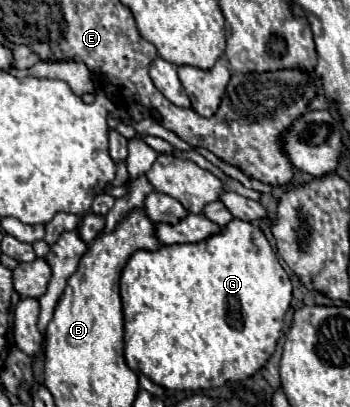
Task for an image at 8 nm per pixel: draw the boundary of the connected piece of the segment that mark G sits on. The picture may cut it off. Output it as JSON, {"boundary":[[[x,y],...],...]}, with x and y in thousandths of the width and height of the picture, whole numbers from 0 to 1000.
{"boundary":[[[666,538],[626,577],[609,577],[586,587],[580,597],[529,597],[529,602],[466,602],[449,617],[391,617],[374,627],[363,651],[346,671],[346,740],[351,740],[354,776],[354,872],[363,897],[414,926],[426,926],[437,941],[471,951],[471,956],[511,956],[511,961],[563,961],[563,956],[609,956],[631,951],[649,936],[689,936],[717,926],[729,912],[740,912],[757,887],[786,862],[791,833],[809,808],[814,769],[831,744],[831,686],[814,671],[814,661],[797,651],[786,617],[774,612],[763,582],[751,568],[717,548],[694,548],[683,538]]]}

